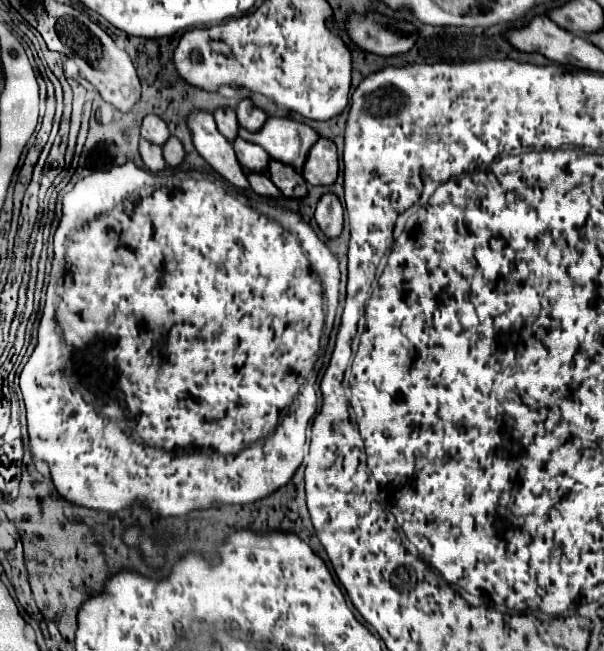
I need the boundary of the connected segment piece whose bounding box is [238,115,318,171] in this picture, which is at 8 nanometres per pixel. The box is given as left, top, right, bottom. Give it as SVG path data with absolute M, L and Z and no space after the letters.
M274 115L266 119L260 131L252 133L240 127L238 135L260 145L272 159L296 167L296 171L302 171L302 163L312 143L316 143L318 139L318 133L306 123Z

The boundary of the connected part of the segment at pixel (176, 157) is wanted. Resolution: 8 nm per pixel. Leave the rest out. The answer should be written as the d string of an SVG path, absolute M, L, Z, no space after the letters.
M170 135L170 139L162 145L162 153L164 153L164 159L170 167L176 167L182 163L184 159L184 149L182 149L182 143L178 141L178 137Z

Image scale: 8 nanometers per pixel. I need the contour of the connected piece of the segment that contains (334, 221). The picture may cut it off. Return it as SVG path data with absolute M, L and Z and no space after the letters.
M324 193L316 207L316 221L326 237L338 237L342 231L342 203L334 193Z

